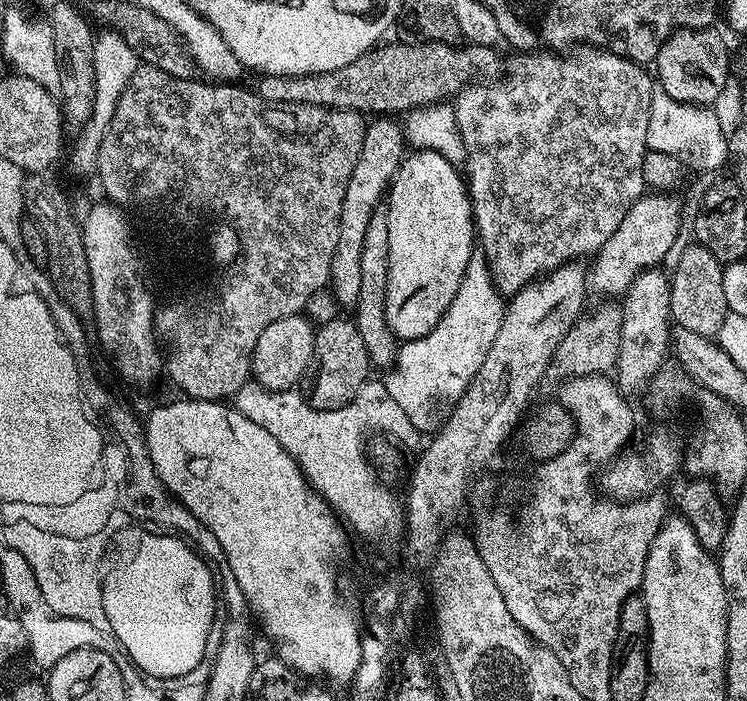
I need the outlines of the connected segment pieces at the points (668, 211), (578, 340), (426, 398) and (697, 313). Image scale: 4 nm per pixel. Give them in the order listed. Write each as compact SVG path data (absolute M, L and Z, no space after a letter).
M645 194L632 204L618 230L600 247L590 268L590 288L600 298L620 298L638 274L655 268L674 243L681 219L681 201L672 194Z
M604 302L601 308L581 315L576 325L562 338L548 368L547 383L559 385L577 376L602 376L611 373L618 362L622 346L622 308L616 302Z
M473 249L454 300L438 326L422 338L403 341L397 347L395 365L385 373L383 382L394 402L422 434L431 433L439 425L442 408L435 402L455 403L468 388L501 329L506 308L507 301L492 280L483 249Z
M693 242L686 246L678 266L670 276L672 289L670 290L670 310L672 320L677 325L693 331L694 334L715 337L722 326L723 320L729 314L726 297L722 290L722 274L724 265L706 246Z

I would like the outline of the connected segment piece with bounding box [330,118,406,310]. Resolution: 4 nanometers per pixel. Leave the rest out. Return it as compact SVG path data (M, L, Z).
M376 118L367 125L362 138L362 154L354 165L354 174L346 185L346 198L342 198L342 218L338 222L338 246L334 249L334 262L330 264L330 289L341 309L355 309L362 287L362 246L365 245L366 226L374 218L374 210L381 207L387 197L392 179L406 155L406 133L392 118Z

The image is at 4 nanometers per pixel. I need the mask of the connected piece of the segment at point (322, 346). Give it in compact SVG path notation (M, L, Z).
M337 318L319 325L316 328L312 362L312 389L306 392L306 396L313 406L318 410L338 410L349 404L358 394L358 390L362 390L362 386L370 379L370 361L366 346L362 343L362 334L358 334L355 319Z

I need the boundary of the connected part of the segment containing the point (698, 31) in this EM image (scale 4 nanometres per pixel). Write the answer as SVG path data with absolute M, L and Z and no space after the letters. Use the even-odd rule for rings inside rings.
M715 27L678 28L666 38L654 61L654 76L670 98L687 104L712 106L723 94L728 84L728 44L723 34L716 31Z

